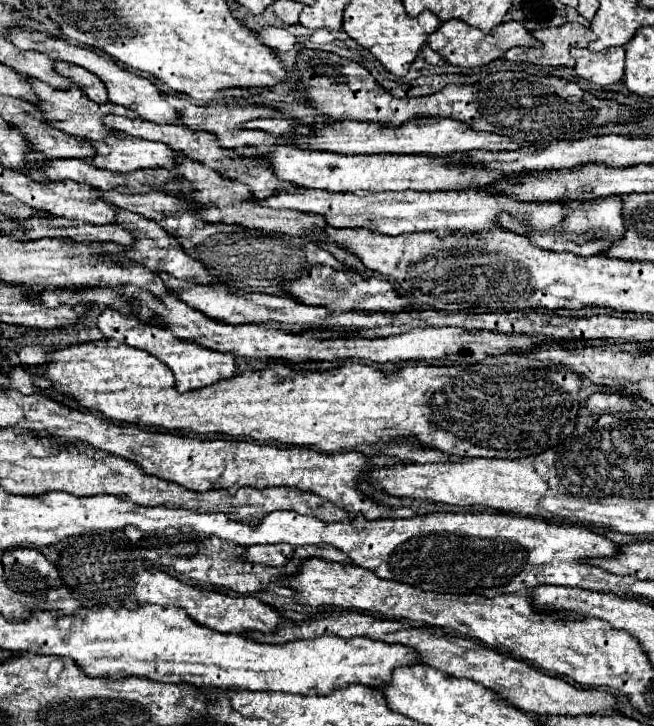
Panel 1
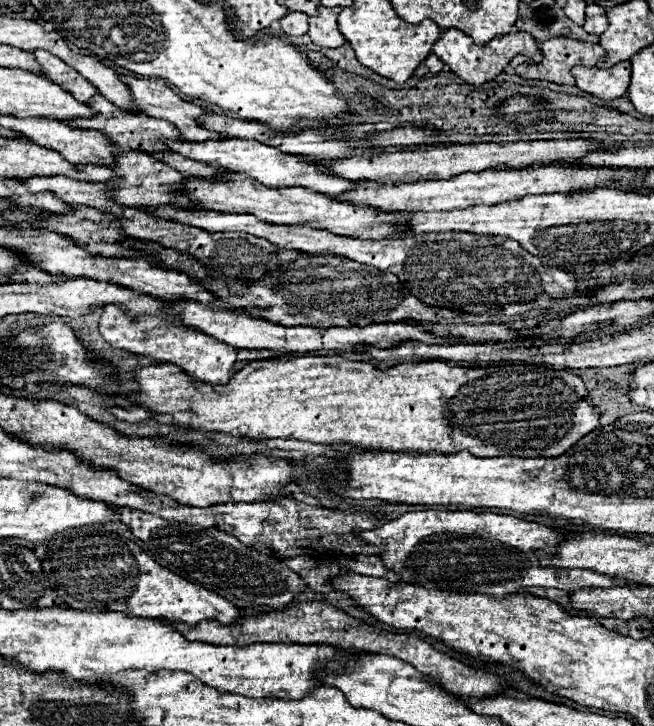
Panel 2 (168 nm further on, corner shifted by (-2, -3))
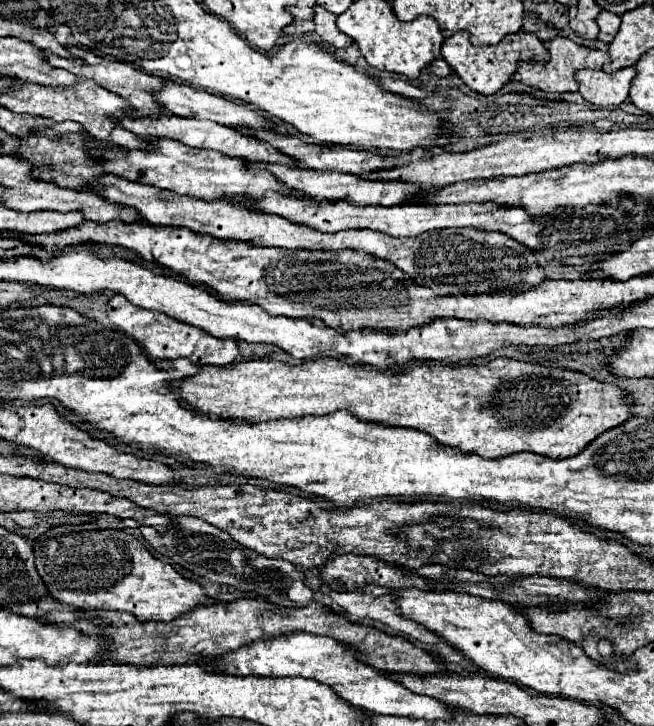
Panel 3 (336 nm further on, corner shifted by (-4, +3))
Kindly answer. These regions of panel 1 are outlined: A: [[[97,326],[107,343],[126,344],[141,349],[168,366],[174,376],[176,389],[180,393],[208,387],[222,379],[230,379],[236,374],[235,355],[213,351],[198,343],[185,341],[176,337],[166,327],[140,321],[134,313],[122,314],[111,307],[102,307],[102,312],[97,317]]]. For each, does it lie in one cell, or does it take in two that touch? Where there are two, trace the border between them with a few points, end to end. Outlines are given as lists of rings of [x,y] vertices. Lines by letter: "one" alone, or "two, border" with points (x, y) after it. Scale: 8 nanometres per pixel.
A: one

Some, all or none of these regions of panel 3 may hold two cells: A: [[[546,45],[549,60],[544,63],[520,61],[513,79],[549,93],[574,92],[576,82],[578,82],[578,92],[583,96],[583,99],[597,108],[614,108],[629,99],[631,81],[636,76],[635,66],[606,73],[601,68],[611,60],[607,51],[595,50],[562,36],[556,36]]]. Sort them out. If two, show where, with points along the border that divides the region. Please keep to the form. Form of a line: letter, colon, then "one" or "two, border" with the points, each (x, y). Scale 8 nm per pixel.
A: two, border (600, 69), (580, 68), (573, 74), (576, 81)

